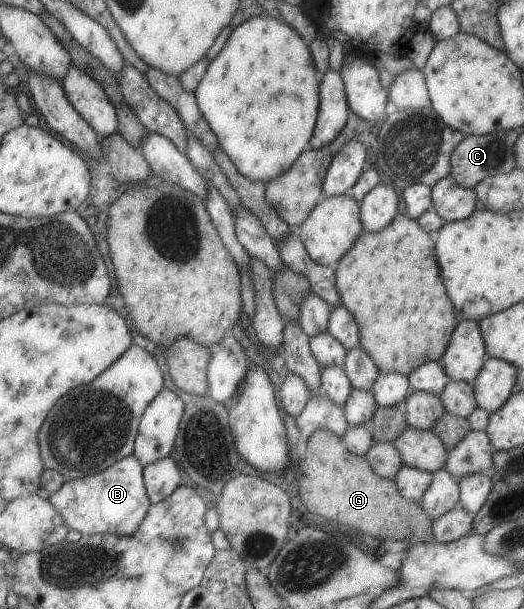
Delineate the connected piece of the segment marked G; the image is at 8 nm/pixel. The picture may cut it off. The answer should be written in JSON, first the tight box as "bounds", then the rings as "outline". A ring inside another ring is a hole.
{"bounds":[296,428,433,544],"outline":[[[318,428],[310,434],[305,447],[304,460],[298,463],[298,466],[301,468],[299,474],[296,474],[298,475],[298,493],[310,513],[316,513],[324,519],[338,521],[342,527],[352,527],[364,535],[370,535],[382,541],[394,539],[394,541],[403,541],[408,544],[419,544],[433,540],[431,519],[419,502],[404,499],[399,494],[394,481],[376,475],[364,456],[348,453],[342,439],[331,431]]]}

